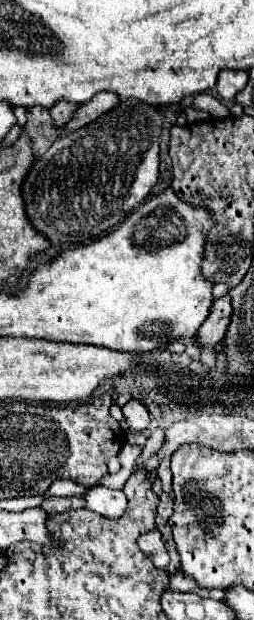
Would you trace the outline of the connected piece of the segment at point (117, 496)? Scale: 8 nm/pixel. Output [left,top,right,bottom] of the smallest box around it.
[85,487,127,517]

